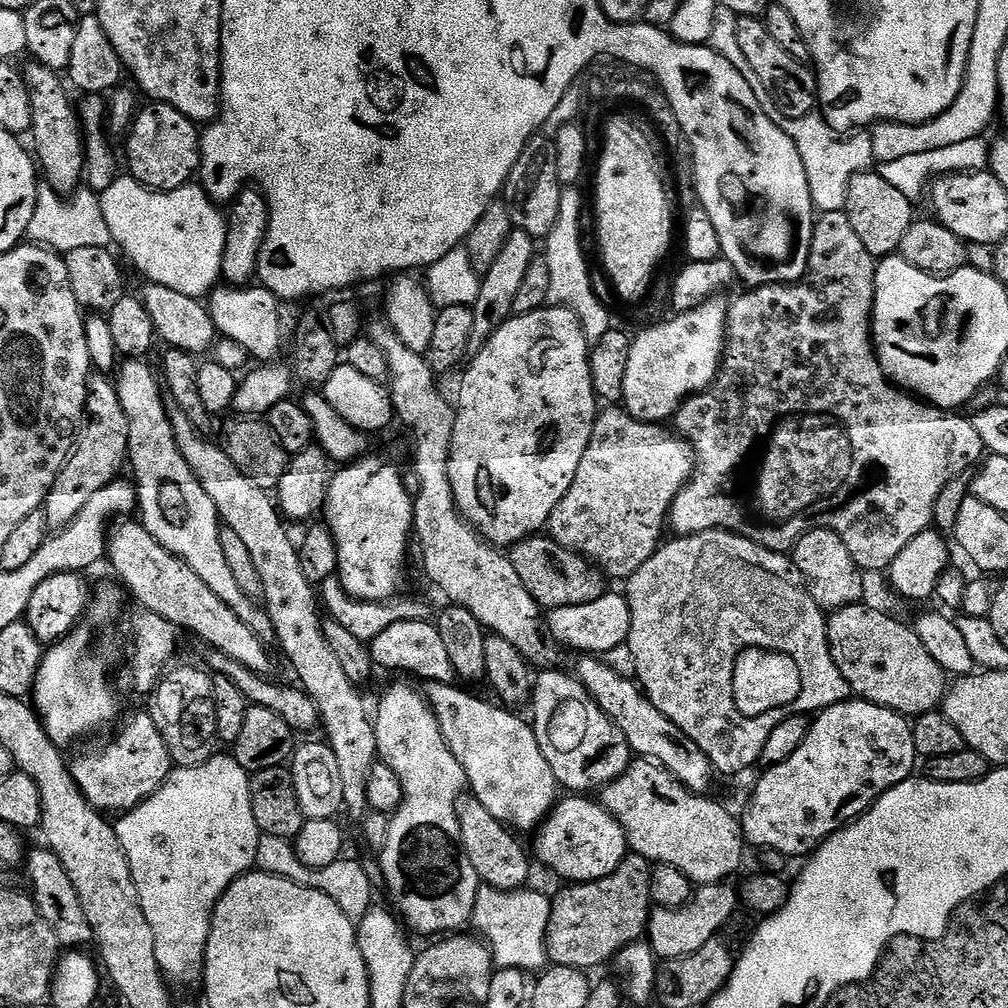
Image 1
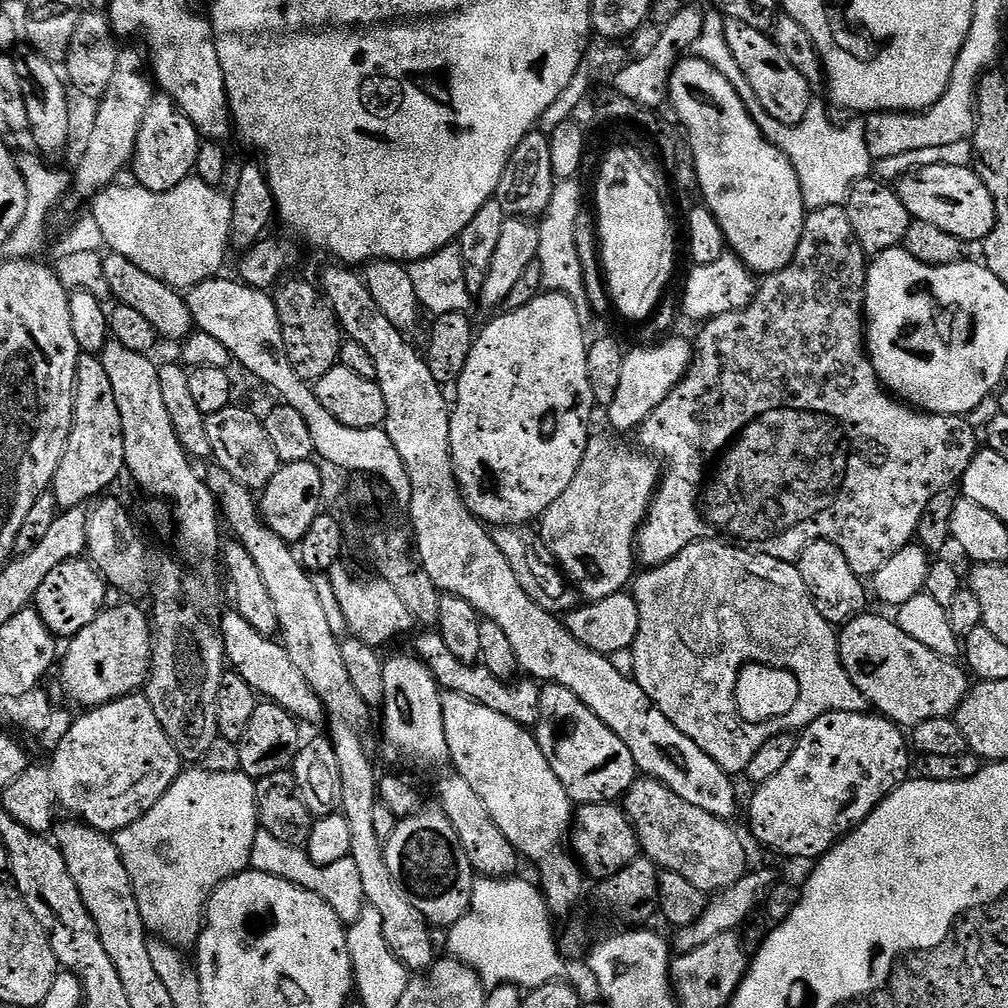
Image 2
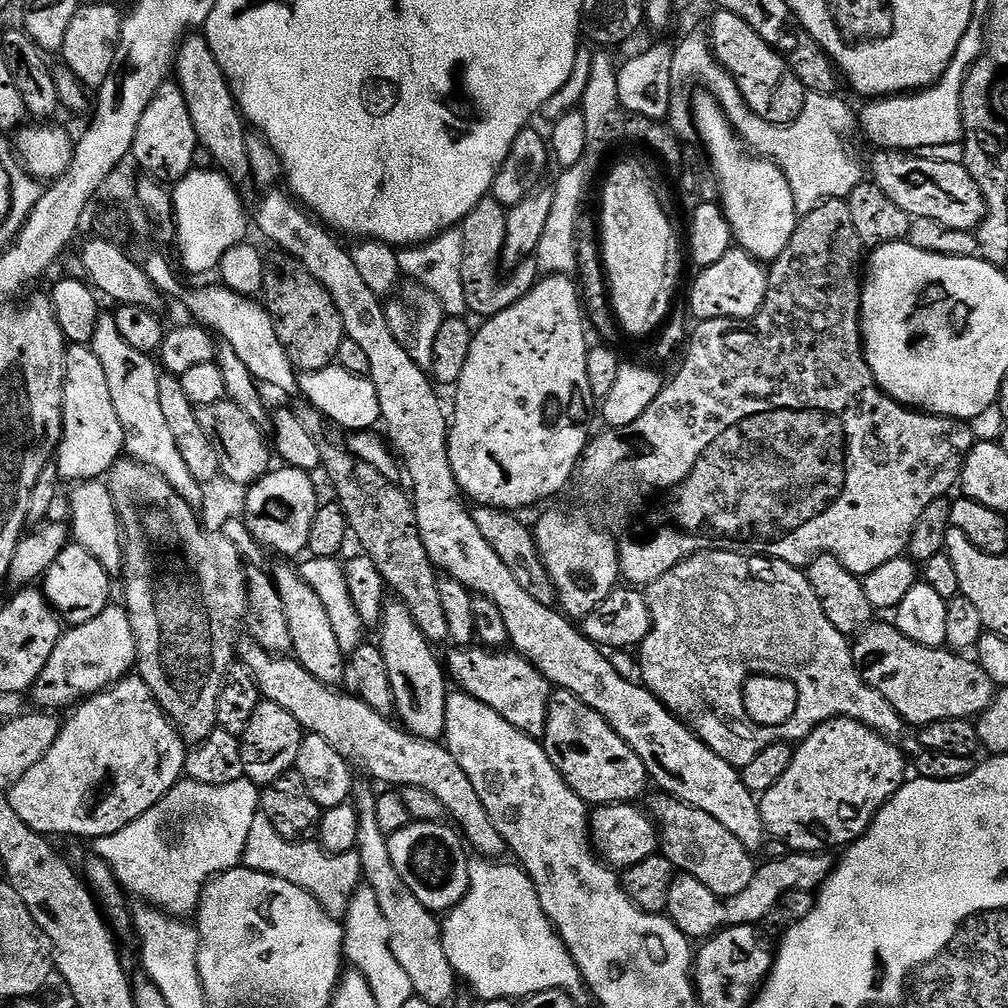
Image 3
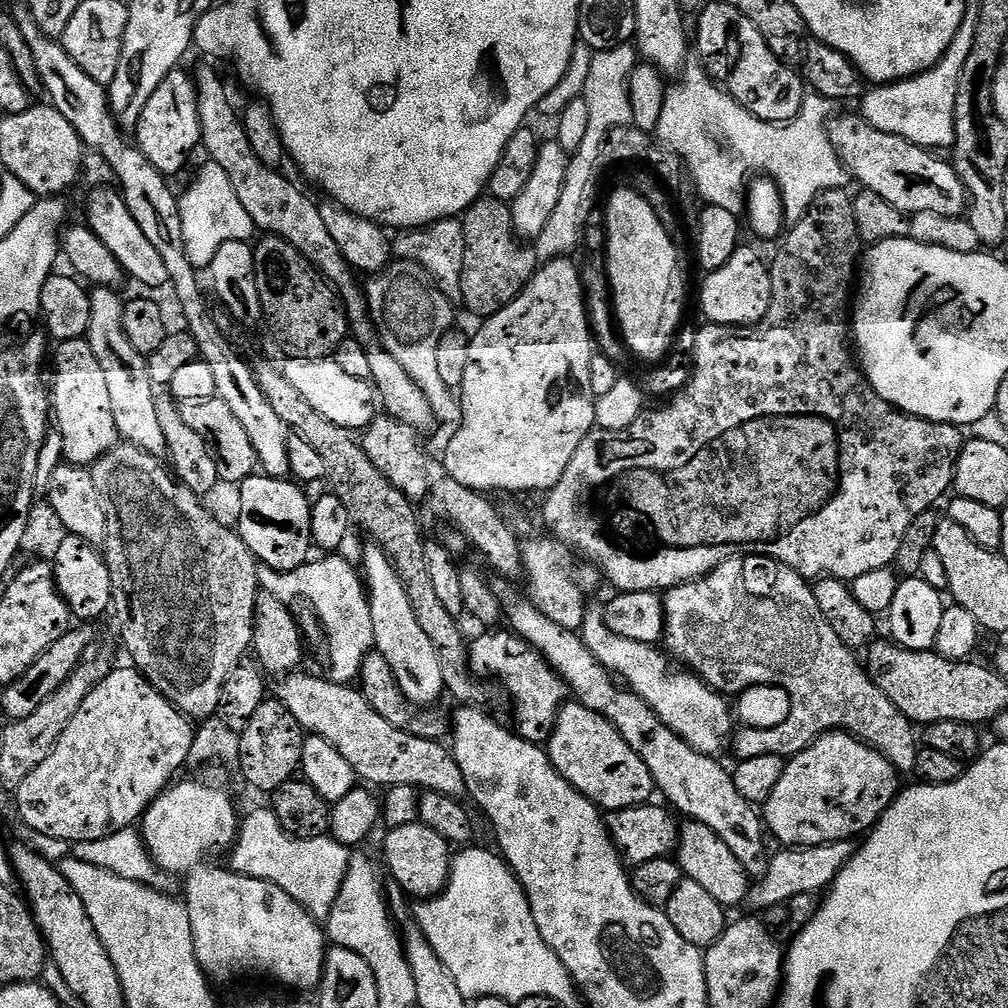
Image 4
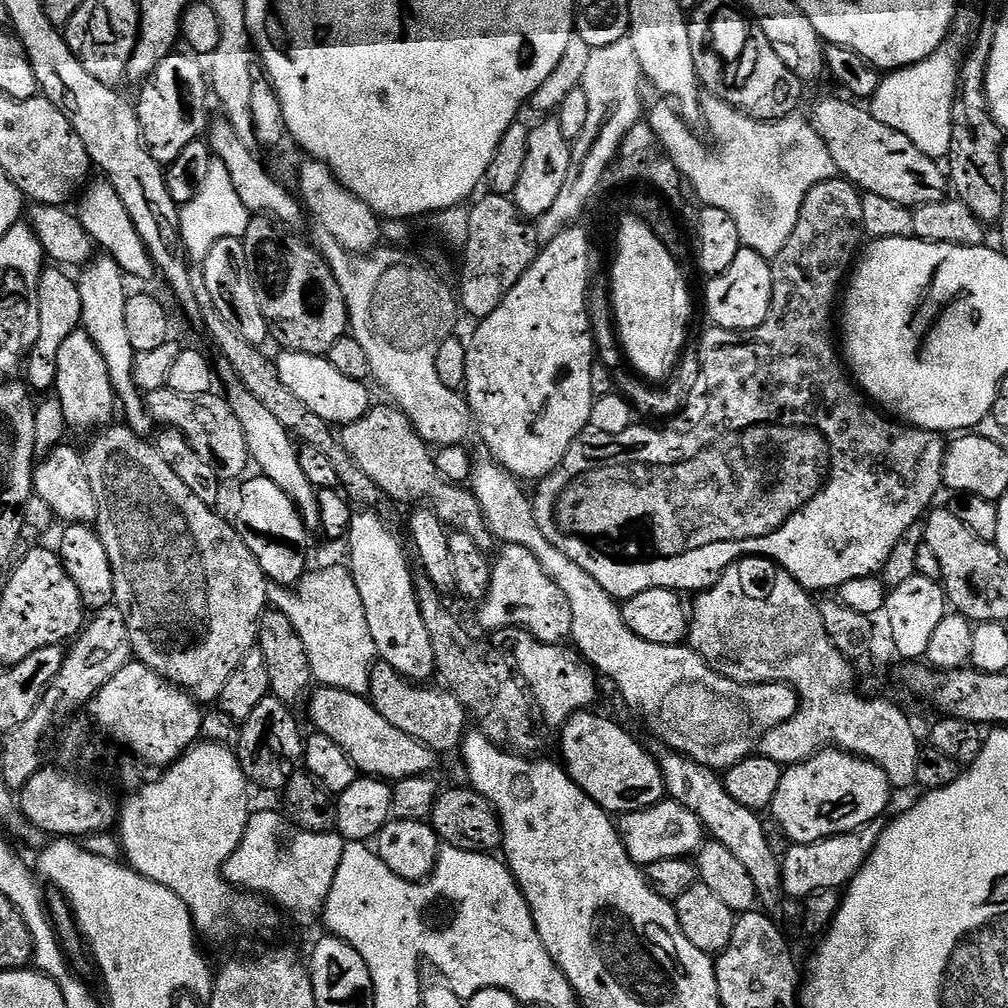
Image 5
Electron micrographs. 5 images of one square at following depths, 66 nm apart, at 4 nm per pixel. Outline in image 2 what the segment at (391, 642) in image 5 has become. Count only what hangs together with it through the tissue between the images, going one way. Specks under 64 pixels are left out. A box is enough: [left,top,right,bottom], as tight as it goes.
[382,656,448,764]

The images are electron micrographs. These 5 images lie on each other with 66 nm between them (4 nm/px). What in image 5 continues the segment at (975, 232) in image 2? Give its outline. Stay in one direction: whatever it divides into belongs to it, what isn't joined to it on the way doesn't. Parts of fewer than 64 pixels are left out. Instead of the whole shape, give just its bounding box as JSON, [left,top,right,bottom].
[810,99,950,210]

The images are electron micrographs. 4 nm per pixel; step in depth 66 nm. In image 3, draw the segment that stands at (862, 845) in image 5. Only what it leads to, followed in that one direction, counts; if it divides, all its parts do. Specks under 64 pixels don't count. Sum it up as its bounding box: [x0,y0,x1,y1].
[724,852,834,925]

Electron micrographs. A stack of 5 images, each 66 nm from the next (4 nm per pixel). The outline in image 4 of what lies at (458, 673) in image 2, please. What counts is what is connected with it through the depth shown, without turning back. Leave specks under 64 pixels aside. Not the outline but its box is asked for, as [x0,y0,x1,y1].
[468,630,570,745]

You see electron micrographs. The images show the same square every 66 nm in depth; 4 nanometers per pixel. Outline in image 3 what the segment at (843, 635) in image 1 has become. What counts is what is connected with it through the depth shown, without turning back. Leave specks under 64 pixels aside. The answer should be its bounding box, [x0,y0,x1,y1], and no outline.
[851,622,998,726]

